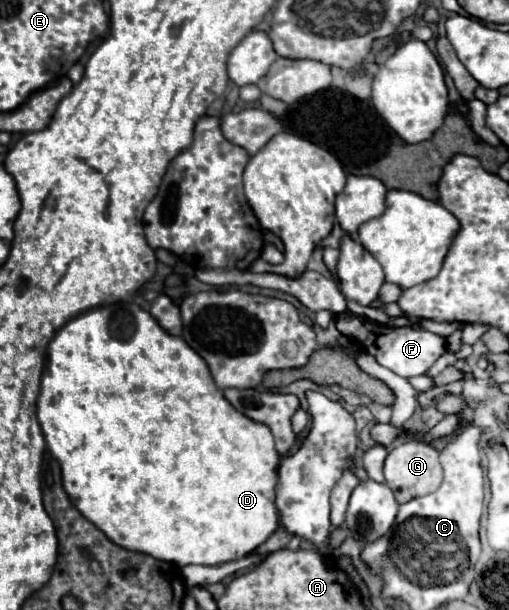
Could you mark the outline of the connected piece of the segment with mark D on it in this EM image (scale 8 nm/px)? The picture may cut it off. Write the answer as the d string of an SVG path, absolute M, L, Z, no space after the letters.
M117 303L117 305L107 305L107 307L97 307L97 309L91 309L71 321L67 321L57 333L55 337L51 339L51 343L47 345L47 359L45 359L45 369L43 369L43 377L41 377L41 391L39 391L39 397L37 397L37 421L41 425L41 431L43 431L43 437L47 441L47 447L51 451L51 455L59 461L61 465L62 485L69 495L69 499L73 501L73 505L95 525L99 527L113 543L125 547L125 549L131 549L131 551L139 551L139 553L147 553L155 559L161 559L161 561L169 561L169 563L177 563L179 567L183 565L189 565L189 563L195 563L195 565L219 565L219 563L225 563L225 561L235 561L235 559L241 559L245 557L247 553L251 553L255 547L259 547L261 543L265 543L265 539L279 527L279 521L277 521L277 509L275 509L275 501L273 501L273 489L277 485L277 473L275 473L275 467L279 465L279 453L275 451L275 443L273 443L273 435L271 435L271 429L267 425L261 425L261 423L255 423L255 421L249 421L249 417L245 417L243 413L237 413L237 409L233 409L233 405L229 405L229 401L223 397L223 393L217 389L217 385L213 383L213 377L209 373L209 367L205 365L205 361L177 335L169 335L147 311L143 311L137 303Z

